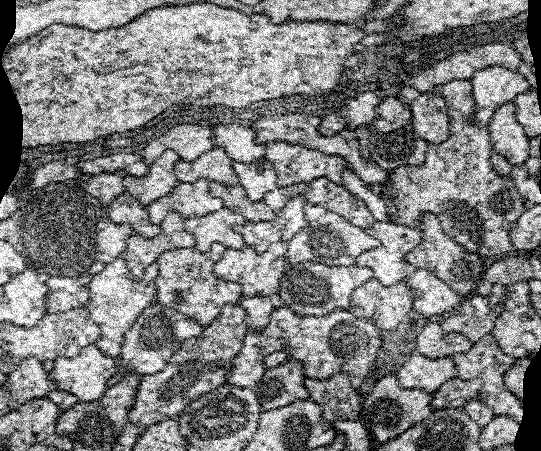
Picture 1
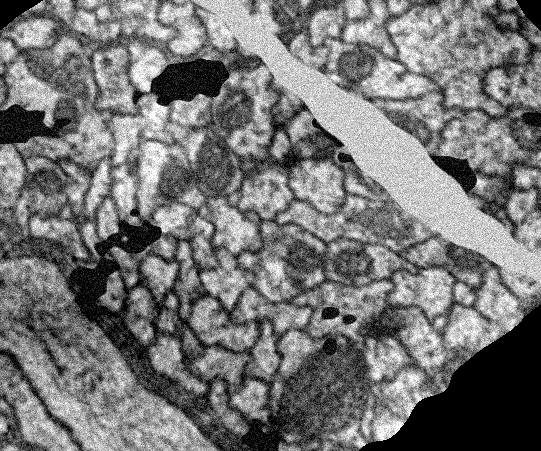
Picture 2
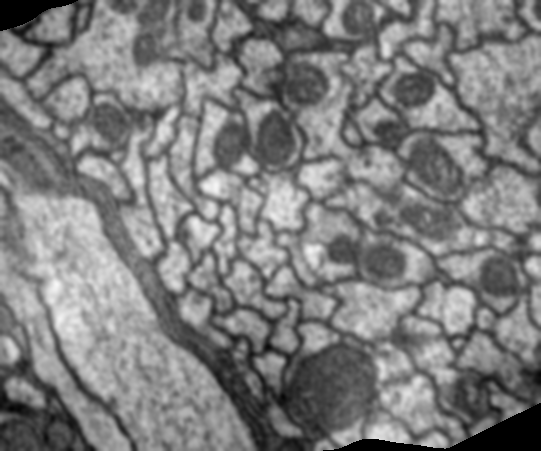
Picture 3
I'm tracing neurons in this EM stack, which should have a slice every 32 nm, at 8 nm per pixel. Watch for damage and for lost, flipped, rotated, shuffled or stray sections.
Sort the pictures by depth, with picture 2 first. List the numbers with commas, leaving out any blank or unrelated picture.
2, 3, 1

